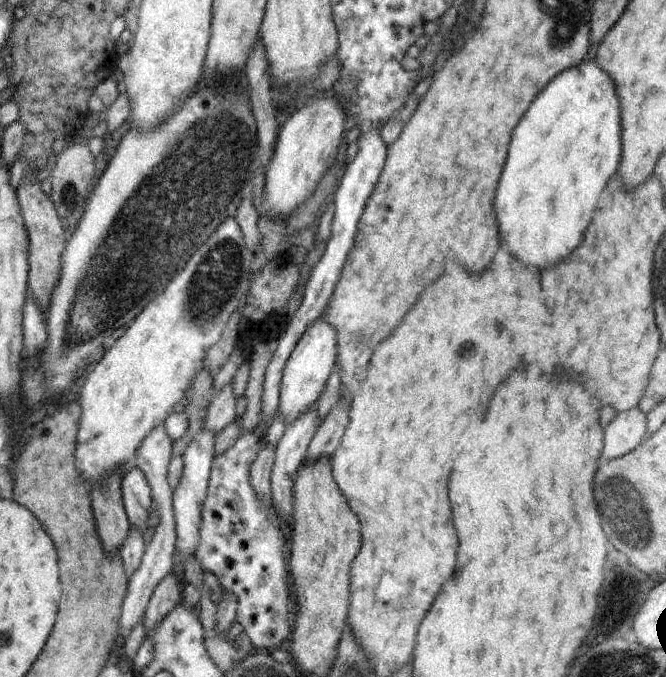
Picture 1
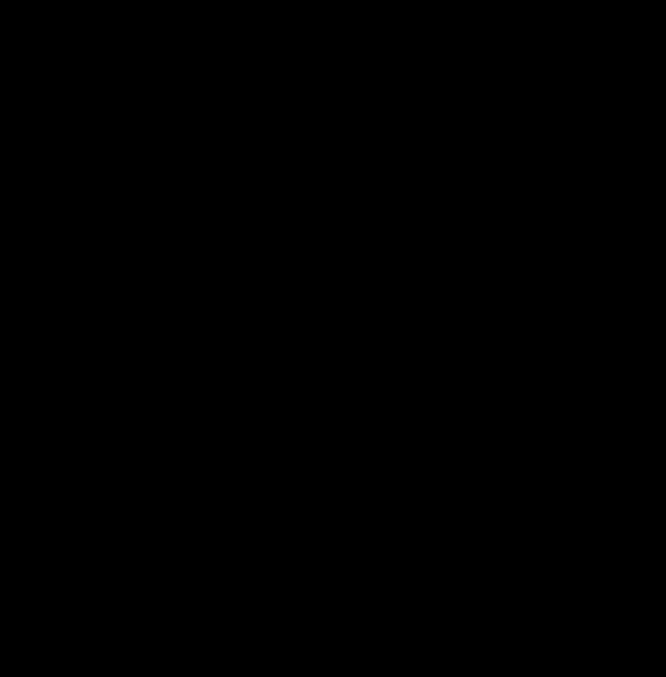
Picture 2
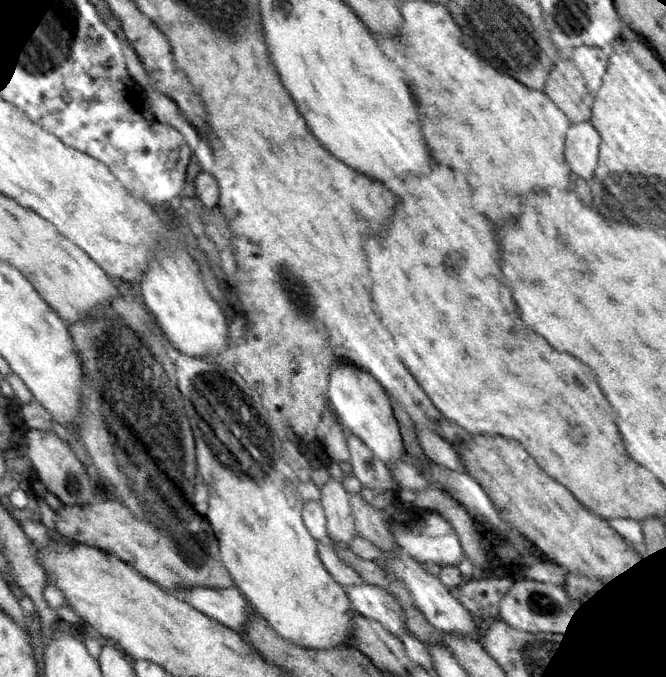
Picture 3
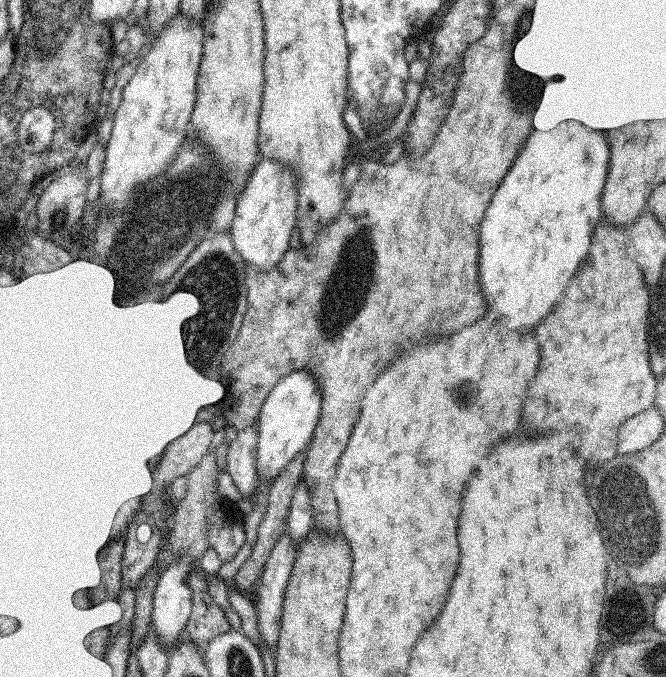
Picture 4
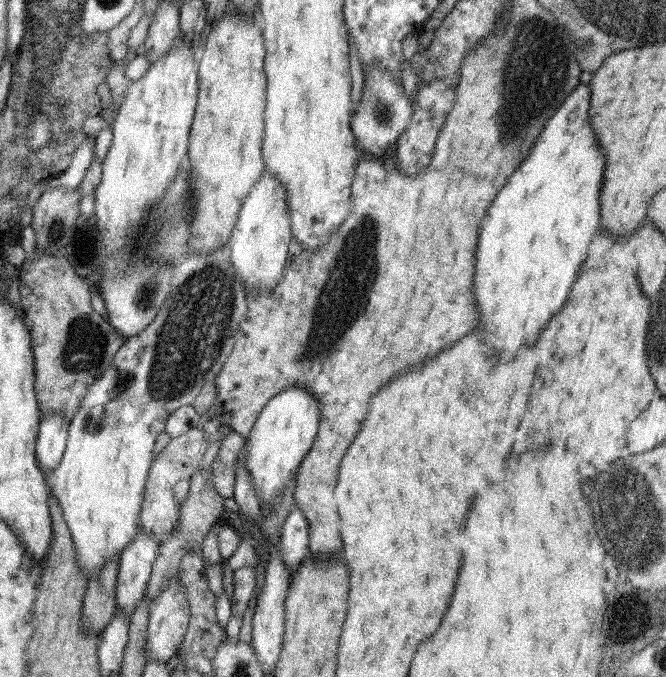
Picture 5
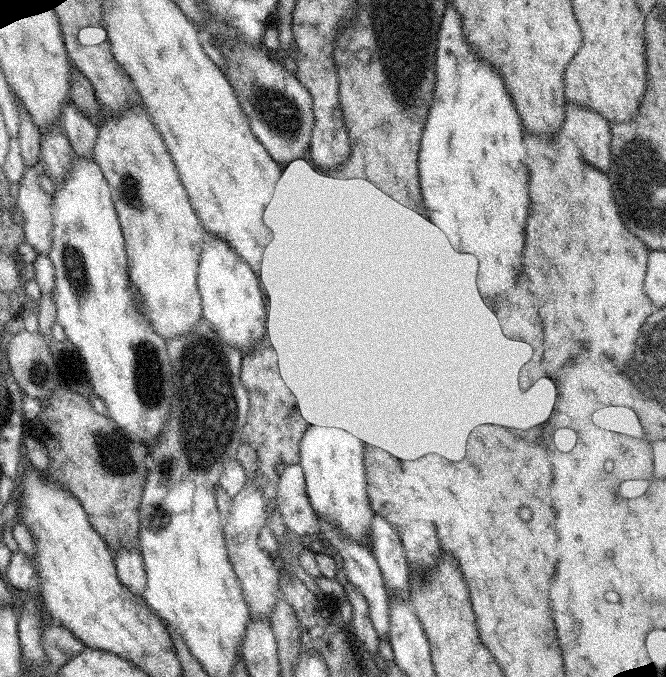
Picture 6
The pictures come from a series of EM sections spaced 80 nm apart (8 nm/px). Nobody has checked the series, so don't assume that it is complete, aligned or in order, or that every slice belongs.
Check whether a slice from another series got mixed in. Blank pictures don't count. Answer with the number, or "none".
none

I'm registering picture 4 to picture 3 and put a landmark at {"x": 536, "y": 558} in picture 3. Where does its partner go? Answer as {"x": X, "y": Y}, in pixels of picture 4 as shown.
{"x": 272, "y": 631}

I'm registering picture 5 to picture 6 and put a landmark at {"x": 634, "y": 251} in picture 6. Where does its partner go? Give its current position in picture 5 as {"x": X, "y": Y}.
{"x": 642, "y": 391}

